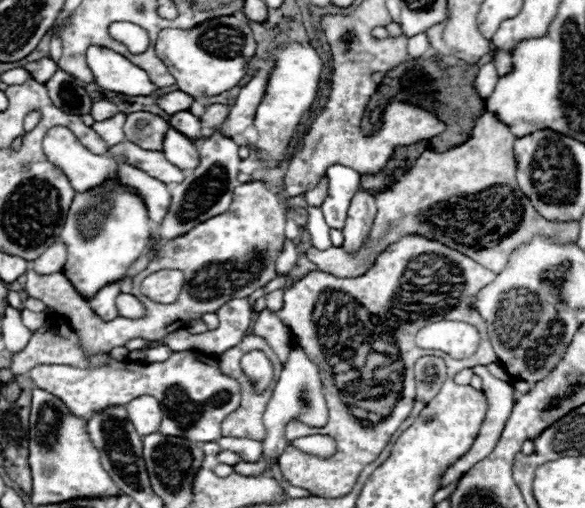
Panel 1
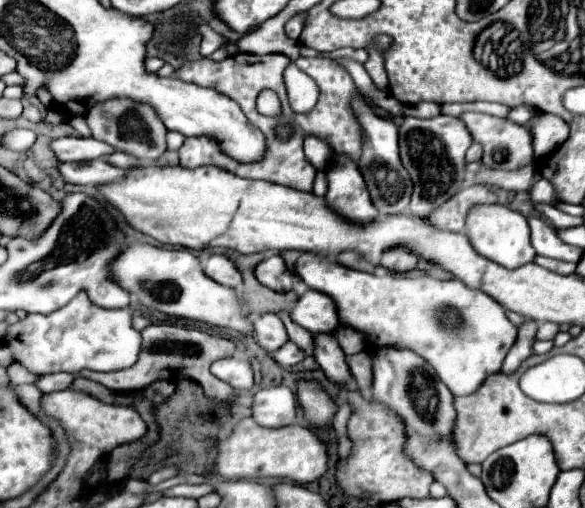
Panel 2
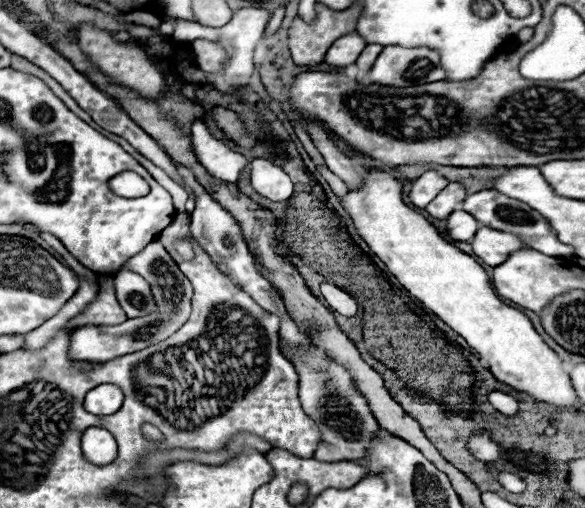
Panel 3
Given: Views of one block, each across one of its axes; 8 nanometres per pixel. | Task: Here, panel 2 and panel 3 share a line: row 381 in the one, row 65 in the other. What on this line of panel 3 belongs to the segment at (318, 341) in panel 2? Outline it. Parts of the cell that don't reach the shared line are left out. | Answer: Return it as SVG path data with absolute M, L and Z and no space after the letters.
M356 32L346 34L332 44L324 62L330 66L336 66L336 68L346 68L356 62L356 56L362 52L364 46L366 46L366 42Z

